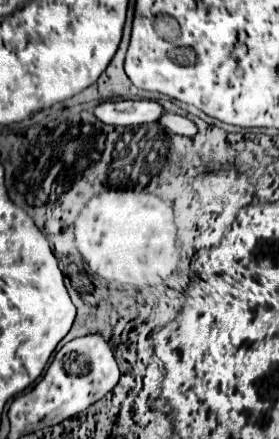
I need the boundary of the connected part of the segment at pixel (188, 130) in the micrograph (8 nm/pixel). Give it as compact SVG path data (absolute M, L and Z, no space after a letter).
M168 113L168 117L164 117L164 121L160 121L162 125L166 125L168 129L172 129L174 133L178 135L186 135L186 137L194 137L198 133L198 127L194 121L190 121L188 117L182 117L182 115L174 115L174 113Z

